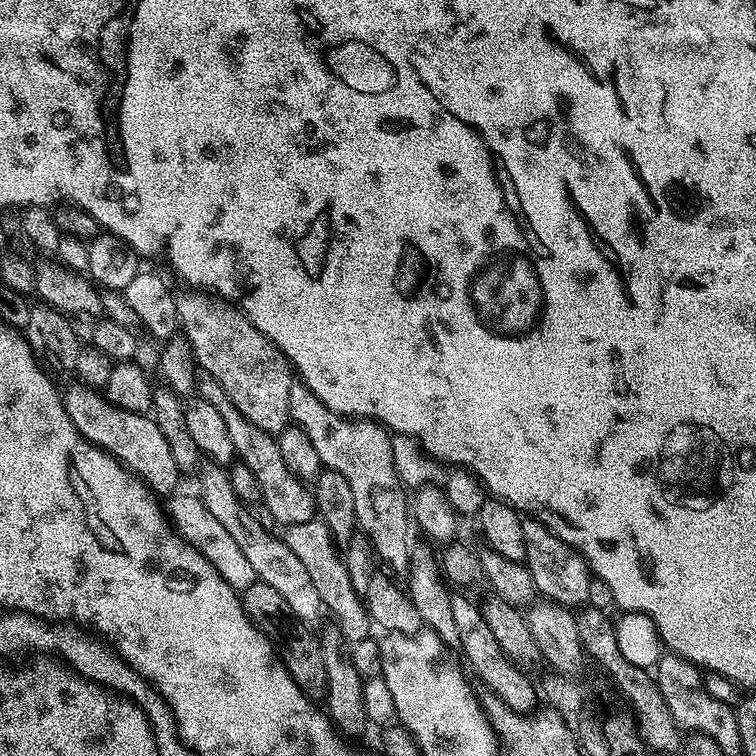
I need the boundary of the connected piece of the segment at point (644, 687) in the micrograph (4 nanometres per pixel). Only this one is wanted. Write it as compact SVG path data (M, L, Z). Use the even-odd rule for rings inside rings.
M584 606L575 613L578 636L584 647L589 661L597 660L602 667L608 671L610 679L616 683L616 688L628 699L632 707L634 723L640 737L644 739L645 749L656 752L679 753L682 747L682 729L674 722L670 710L666 710L666 698L658 690L655 679L645 669L634 665L623 655L618 648L618 639L615 637L616 625L610 619L608 621L607 611L604 608L592 608Z

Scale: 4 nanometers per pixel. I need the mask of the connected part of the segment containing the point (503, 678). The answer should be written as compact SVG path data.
M453 595L450 607L454 614L454 623L458 626L458 638L460 639L458 648L459 651L464 651L464 656L468 659L468 662L466 661L467 667L472 667L472 670L470 669L471 675L476 675L488 687L485 689L491 695L502 698L502 702L506 702L506 706L510 706L510 710L531 713L537 707L537 685L535 688L528 681L530 679L529 673L523 672L518 666L514 666L514 662L510 662L510 658L506 658L506 654L502 654L502 646L498 646L498 641L495 640L490 626L486 626L483 611L477 605L475 608L464 596L467 595Z

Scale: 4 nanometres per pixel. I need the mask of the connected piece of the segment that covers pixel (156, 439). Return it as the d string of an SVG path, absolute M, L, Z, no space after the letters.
M69 383L63 389L62 395L66 414L70 414L70 422L74 422L82 438L86 438L103 452L109 452L133 476L143 480L157 497L168 498L177 491L176 483L182 480L182 474L174 462L174 454L170 454L170 445L166 443L166 437L162 430L158 430L151 415L116 408L103 391L91 388L89 384Z

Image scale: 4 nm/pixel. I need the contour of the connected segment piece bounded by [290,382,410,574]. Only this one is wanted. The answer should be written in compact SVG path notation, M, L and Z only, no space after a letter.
M299 382L290 386L290 420L310 438L318 450L321 465L342 474L354 494L354 510L359 531L368 537L381 565L393 573L407 573L410 559L410 496L395 472L392 437L383 424L371 418L345 418L330 410L315 394Z

